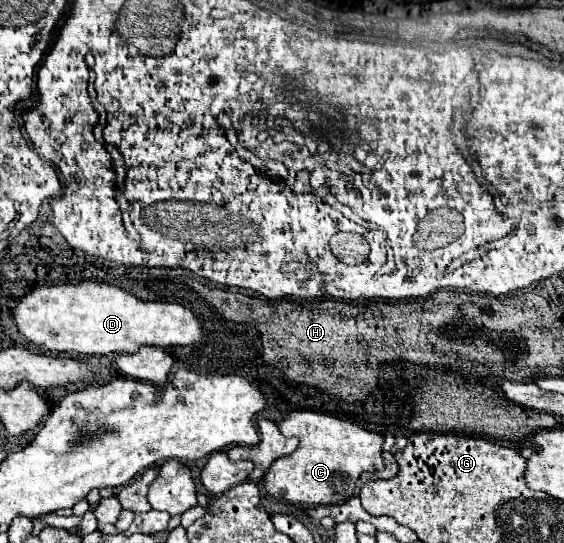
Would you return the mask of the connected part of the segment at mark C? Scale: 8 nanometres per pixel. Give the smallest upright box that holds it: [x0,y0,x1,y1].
[264,411,384,505]

